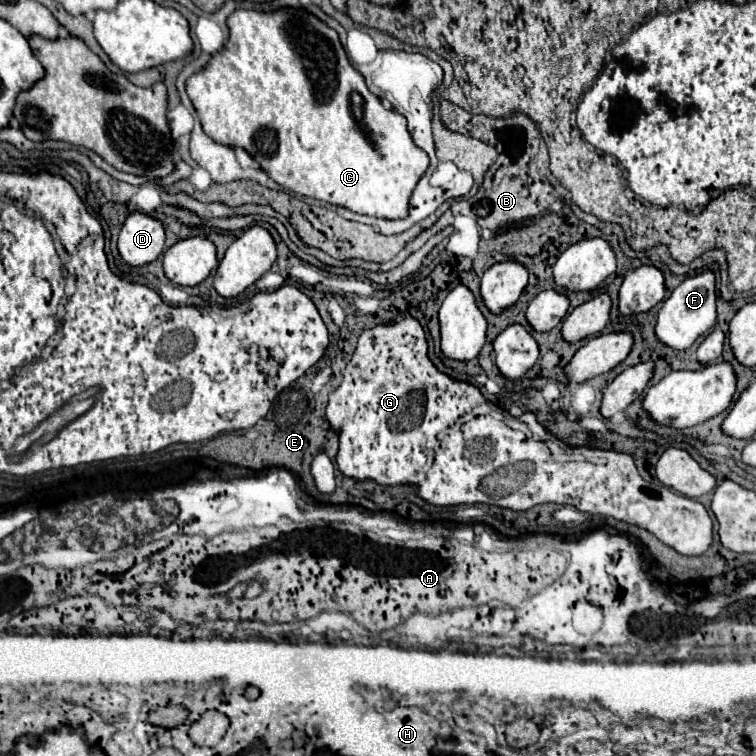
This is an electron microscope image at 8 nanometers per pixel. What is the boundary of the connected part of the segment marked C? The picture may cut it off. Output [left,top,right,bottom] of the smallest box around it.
[185,8,429,220]

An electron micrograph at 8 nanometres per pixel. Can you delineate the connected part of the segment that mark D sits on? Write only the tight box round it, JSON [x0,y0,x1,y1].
[119,212,165,266]

